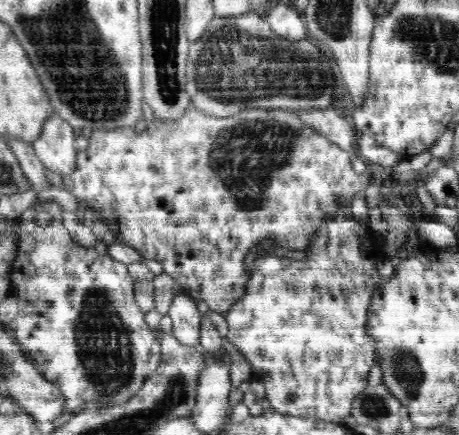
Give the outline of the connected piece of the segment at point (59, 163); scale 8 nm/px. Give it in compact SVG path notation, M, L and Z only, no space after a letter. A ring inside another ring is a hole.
M60 115L44 123L40 138L32 143L36 156L52 172L66 176L76 170L76 130Z

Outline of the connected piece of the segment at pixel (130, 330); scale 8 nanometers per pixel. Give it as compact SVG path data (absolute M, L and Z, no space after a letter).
M54 201L35 203L27 212L18 216L16 221L19 224L19 245L12 267L15 276L11 294L14 294L18 299L19 311L16 318L11 320L6 328L16 337L16 343L19 344L24 355L34 360L34 364L41 372L41 375L58 386L60 391L63 392L64 399L67 400L67 412L87 409L89 406L114 406L127 403L140 390L148 377L151 377L158 370L162 356L160 339L154 334L154 330L148 327L148 323L144 320L145 312L135 301L136 280L130 277L128 265L120 263L119 260L114 260L110 255L98 254L94 247L85 248L77 244L72 239L68 227L64 224L63 209Z

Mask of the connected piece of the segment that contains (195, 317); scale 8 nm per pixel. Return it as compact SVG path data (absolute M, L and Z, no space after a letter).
M178 291L172 299L169 317L172 319L173 336L183 346L201 346L202 314L198 311L197 300L186 291Z

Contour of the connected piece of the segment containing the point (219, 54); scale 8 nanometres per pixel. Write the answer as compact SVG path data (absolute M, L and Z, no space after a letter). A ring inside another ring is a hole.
M257 12L234 17L215 16L206 32L189 44L186 92L194 107L217 117L229 117L253 108L295 112L330 108L336 96L318 94L318 58L320 84L332 82L332 62L314 39L288 40L276 34L268 20Z

